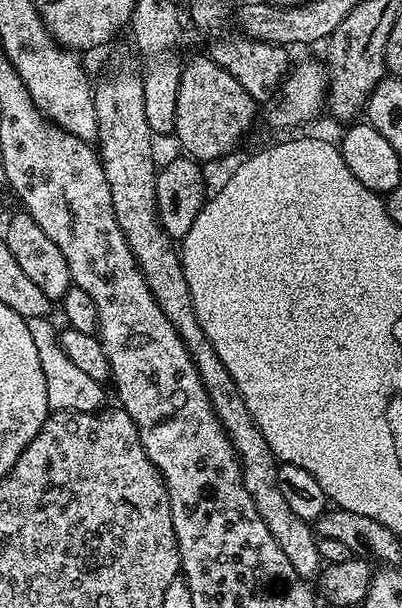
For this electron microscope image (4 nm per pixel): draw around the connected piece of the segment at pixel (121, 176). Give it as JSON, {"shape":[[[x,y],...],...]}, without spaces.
{"shape":[[[134,56],[123,57],[119,62],[111,61],[107,65],[107,74],[93,85],[95,110],[99,120],[97,138],[97,154],[103,163],[105,179],[109,179],[109,191],[113,195],[113,211],[115,218],[133,255],[143,273],[149,291],[153,291],[153,299],[165,311],[165,315],[173,323],[175,330],[181,335],[193,363],[197,367],[197,375],[205,387],[211,400],[217,419],[227,432],[227,438],[239,454],[239,465],[243,469],[243,482],[261,515],[265,519],[265,527],[269,527],[277,545],[293,563],[293,571],[304,579],[318,578],[325,568],[317,534],[312,526],[301,515],[296,515],[289,508],[289,503],[277,491],[277,471],[279,465],[269,443],[265,443],[265,435],[257,427],[253,415],[249,415],[249,407],[245,407],[245,399],[237,391],[237,383],[225,371],[225,363],[213,351],[201,323],[191,306],[189,283],[185,283],[183,263],[180,254],[173,246],[172,238],[161,227],[159,216],[155,210],[155,149],[151,146],[153,132],[148,120],[145,119],[145,91],[143,90],[143,74]]]}

